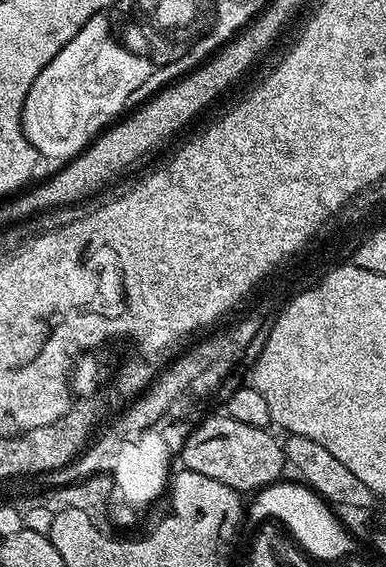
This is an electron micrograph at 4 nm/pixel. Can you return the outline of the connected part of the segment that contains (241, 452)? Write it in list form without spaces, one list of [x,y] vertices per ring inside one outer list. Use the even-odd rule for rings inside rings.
[[[224,415],[209,417],[186,439],[180,464],[191,471],[199,471],[199,475],[207,475],[207,479],[219,479],[219,483],[232,489],[260,491],[276,482],[282,476],[280,473],[287,469],[282,442],[271,434],[269,429],[247,427],[247,423],[239,423],[239,419]]]

